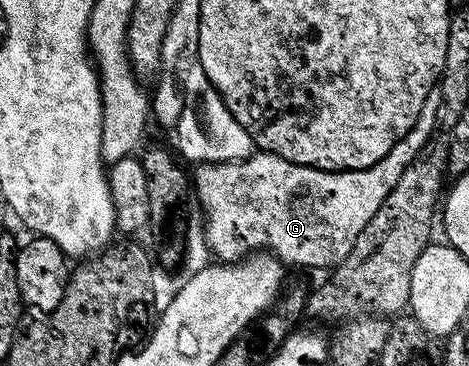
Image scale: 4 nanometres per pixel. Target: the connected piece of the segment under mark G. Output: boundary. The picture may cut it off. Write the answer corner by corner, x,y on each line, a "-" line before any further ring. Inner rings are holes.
432,91
415,125
395,149
362,171
320,171
300,167
278,155
254,153
236,163
205,163
195,171
195,199
205,210
205,244
220,262
234,263
268,249
282,264
332,269
351,253
351,245
375,217
379,205
395,189
403,169
427,141
435,125
439,93

